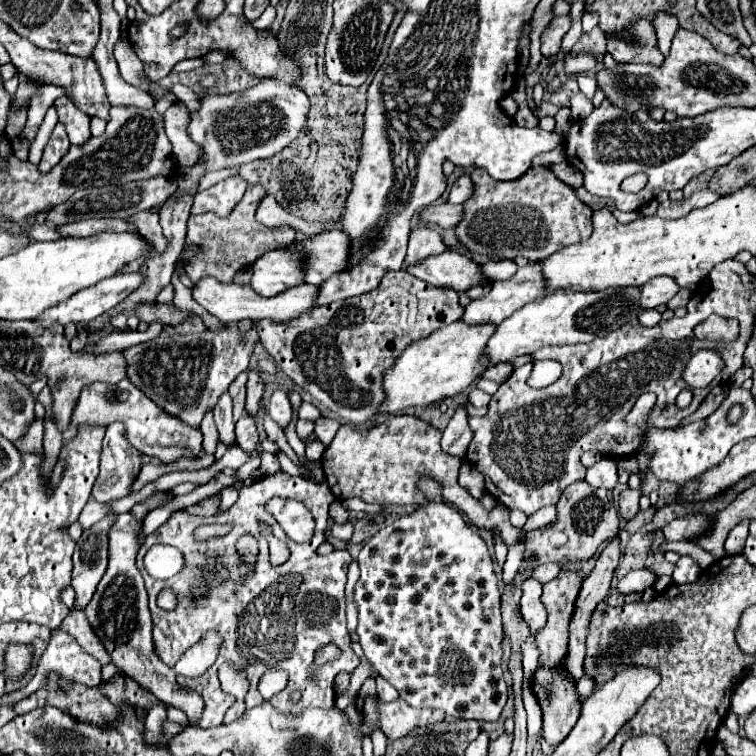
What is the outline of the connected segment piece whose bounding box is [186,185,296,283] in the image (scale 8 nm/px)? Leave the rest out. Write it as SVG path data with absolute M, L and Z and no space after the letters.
M250 185L242 201L234 207L230 217L218 217L216 213L200 213L192 215L188 221L188 235L186 245L200 245L202 251L188 263L186 273L192 279L192 283L200 281L200 277L216 277L218 281L232 281L238 269L244 269L246 265L254 265L258 257L262 257L268 249L278 249L282 245L288 245L296 241L296 231L290 227L280 229L266 229L254 219L254 211L258 201L264 197L264 189L260 185Z

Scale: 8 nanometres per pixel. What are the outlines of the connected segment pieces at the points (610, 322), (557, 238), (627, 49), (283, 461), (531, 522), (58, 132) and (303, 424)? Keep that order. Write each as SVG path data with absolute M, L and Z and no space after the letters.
M624 287L624 289L604 289L592 293L576 293L570 289L558 289L556 293L548 293L522 309L518 309L512 317L504 319L496 333L488 341L486 353L492 359L492 365L502 361L514 361L518 355L534 353L548 345L574 345L588 343L592 337L604 337L612 333L612 329L620 329L628 321L640 315L640 287Z
M476 167L470 179L474 193L462 203L464 217L454 229L458 241L470 253L498 259L526 257L528 261L542 261L592 235L592 209L548 167L532 167L516 181L494 181L486 169Z
M636 19L626 29L632 35L632 41L624 37L608 37L606 49L616 61L634 61L634 63L654 63L660 65L664 59L662 51L658 49L656 31L650 21Z
M279 452L275 454L277 458L279 458L279 462L281 464L282 470L292 476L302 476L300 469L298 466L294 465L292 460L287 457L284 452Z
M548 505L548 507L538 509L534 515L528 517L528 521L526 521L526 525L522 529L534 531L534 529L538 529L542 525L548 525L552 519L556 519L556 505Z
M58 123L54 127L54 133L52 133L48 145L44 147L44 155L42 155L42 161L40 161L40 171L42 173L50 171L62 159L62 155L68 151L68 147L70 147L70 141L68 141L68 135L64 131L64 125Z
M298 419L296 423L296 433L302 441L306 441L312 433L314 433L314 421L304 421L304 419Z

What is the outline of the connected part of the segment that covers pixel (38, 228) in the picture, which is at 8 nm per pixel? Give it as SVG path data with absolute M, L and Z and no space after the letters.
M34 225L30 231L30 239L34 241L52 241L52 239L60 239L60 235L56 233L54 225Z

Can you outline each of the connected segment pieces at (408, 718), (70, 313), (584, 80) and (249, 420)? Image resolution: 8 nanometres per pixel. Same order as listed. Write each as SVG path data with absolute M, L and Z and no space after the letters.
M378 701L380 727L388 739L398 739L410 733L418 725L432 725L444 721L444 711L440 709L414 709L406 701L384 703Z
M140 271L136 273L120 273L114 277L108 277L94 287L82 289L80 293L72 295L68 301L62 301L60 305L48 309L38 323L42 327L50 327L52 323L88 323L96 319L98 315L106 313L108 309L116 307L124 297L134 293L142 285L144 275Z
M578 75L578 85L580 85L580 93L584 93L588 99L594 97L594 93L596 93L596 81L592 77Z
M244 411L244 415L240 417L240 421L236 423L236 439L240 443L240 447L244 451L254 451L256 449L256 439L258 439L258 431L256 431L256 423L254 417Z

